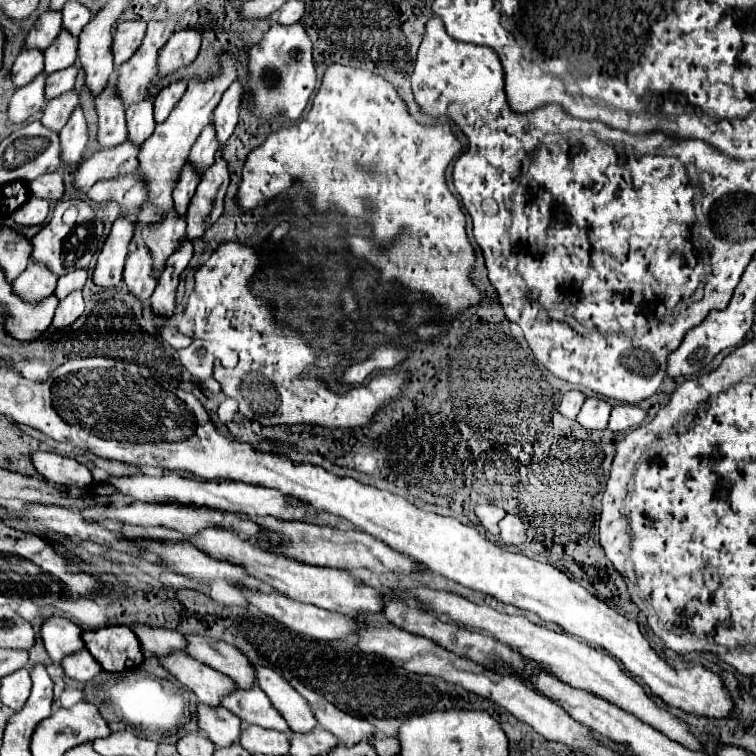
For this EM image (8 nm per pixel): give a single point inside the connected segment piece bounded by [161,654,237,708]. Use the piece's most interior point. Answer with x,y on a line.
211,687

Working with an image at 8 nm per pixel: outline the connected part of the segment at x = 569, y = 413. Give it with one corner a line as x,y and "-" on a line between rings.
569,390
561,400
561,414
567,418
575,418
585,402
585,394
581,390

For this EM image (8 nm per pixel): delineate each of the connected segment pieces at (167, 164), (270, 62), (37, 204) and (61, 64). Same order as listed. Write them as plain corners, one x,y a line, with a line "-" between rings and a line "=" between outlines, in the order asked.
223,52
219,56
219,68
221,68
221,72
217,76
213,76
209,80
191,78
185,94
181,96
181,100
177,102
177,106
173,108
173,112
169,114
169,118
163,124
157,124
155,132
143,142
143,148
141,148
141,154
139,154
139,168
137,168
137,172
147,180
149,202
145,206
141,206
141,212
137,214
135,240
139,240
143,228
149,228
151,224
157,224
161,220
161,214
167,212
167,210
171,210
171,206
173,206
173,196
171,194
173,194
177,176
181,172
181,166
187,162
187,156
189,156
189,150
191,150
193,142
197,140
197,136
201,134
201,130
213,118
213,110
219,104
221,94
237,78
235,64
237,64
237,56
233,52
=
271,24
265,38
249,50
249,88
253,90
255,110
263,116
273,116
285,112
291,120
297,120
305,110
313,88
315,88
315,66
313,66
313,46
297,24
=
31,196
15,214
15,222
19,226
37,226
37,224
45,224
49,214
49,200
39,198
39,196
=
61,30
53,46
45,50
45,72
53,74
77,60
77,38
69,30

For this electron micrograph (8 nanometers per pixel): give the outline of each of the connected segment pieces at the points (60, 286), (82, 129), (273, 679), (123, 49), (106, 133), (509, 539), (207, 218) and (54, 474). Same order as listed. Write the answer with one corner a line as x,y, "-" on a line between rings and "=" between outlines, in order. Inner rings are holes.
77,268
77,270
69,272
69,274
63,274
63,276
59,278
59,282
57,282
57,288
55,288
57,298
65,298
65,294
83,288
85,282
87,282
87,278
89,278
87,268
=
77,106
69,116
65,128
61,130
61,148
65,150
65,164
75,164
81,160
81,154
87,146
87,120
83,108
=
255,666
255,668
261,690
269,696
271,704
281,712
281,716
287,720
293,732
307,734
319,724
305,698
301,698
301,694
279,672
267,666
=
131,20
131,22
119,22
115,36
113,36
113,60
115,66
127,62
137,48
141,46
141,40
145,36
145,22
143,20
=
111,80
105,90
101,90
95,98
97,114
99,114
99,132
97,140
101,148
117,146
125,142
127,124
125,124
125,104
117,94
115,82
=
505,514
505,518
499,522
499,528
501,528
499,536
501,536
501,540
505,544
519,546
519,544
525,542
525,526
523,526
523,522
517,516
=
223,146
215,154
213,166
203,172
201,182
187,208
187,238
195,240
221,216
223,196
229,186
229,170
223,158
=
37,452
37,454
33,454
33,464
43,478
47,478
55,484
81,488
81,490
89,490
97,484
85,464
81,464
73,458
61,456
61,454

